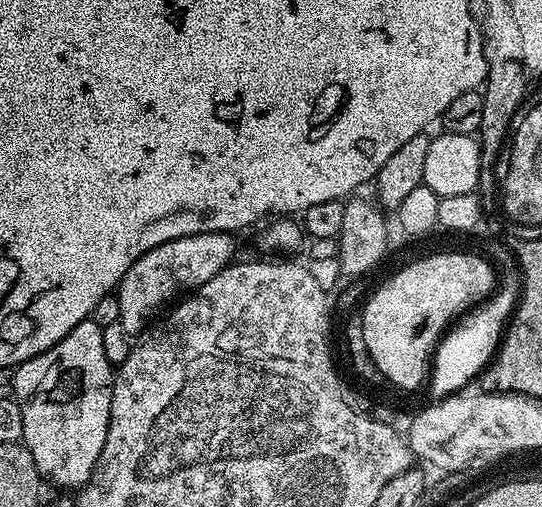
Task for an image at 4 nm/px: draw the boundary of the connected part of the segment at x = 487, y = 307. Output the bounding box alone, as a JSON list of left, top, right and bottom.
[431,283,519,398]

